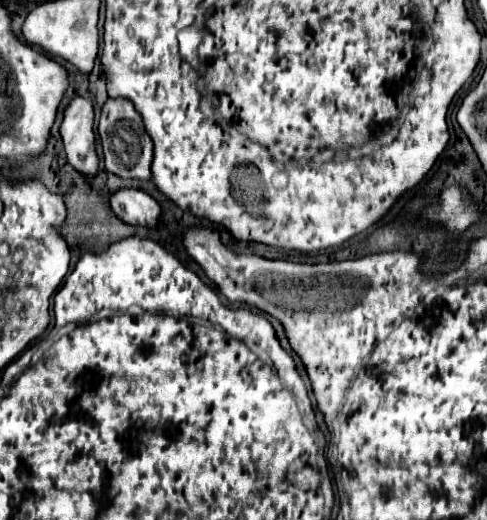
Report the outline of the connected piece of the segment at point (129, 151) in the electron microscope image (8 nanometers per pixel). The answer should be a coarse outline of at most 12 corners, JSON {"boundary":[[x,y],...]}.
{"boundary":[[124,99],[100,117],[104,165],[150,181],[154,157],[142,117]]}

